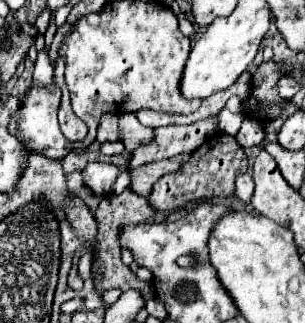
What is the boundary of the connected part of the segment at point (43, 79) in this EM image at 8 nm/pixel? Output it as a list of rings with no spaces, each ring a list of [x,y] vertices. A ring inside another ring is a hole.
[[[43,46],[43,50],[39,50],[39,54],[37,54],[33,80],[37,84],[49,84],[49,80],[53,80],[53,66],[49,60],[49,48],[47,46]]]

